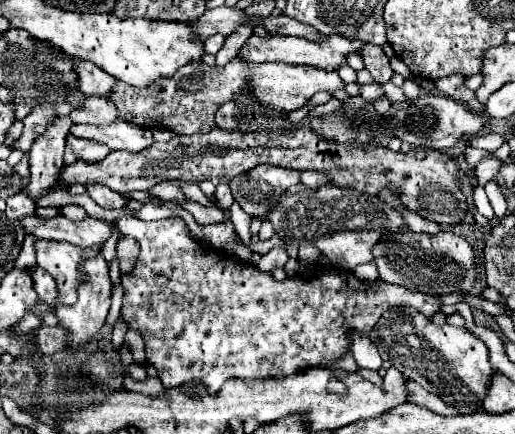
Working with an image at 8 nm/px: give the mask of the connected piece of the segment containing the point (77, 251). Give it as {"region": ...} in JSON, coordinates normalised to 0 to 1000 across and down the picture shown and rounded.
{"region":[[[72,555],[68,588],[72,615],[87,620],[111,652],[107,703],[138,703],[150,694],[150,661],[165,647],[165,634],[153,624],[153,611],[165,597],[188,592],[196,565],[150,569],[130,555]]]}

